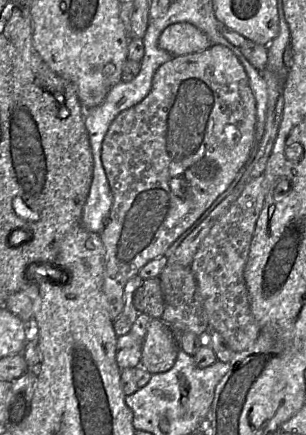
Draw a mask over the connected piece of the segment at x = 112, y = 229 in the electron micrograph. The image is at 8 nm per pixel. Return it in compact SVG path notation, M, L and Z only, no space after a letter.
M211 44L203 51L173 56L156 70L148 95L136 105L120 112L112 121L102 143L102 163L113 195L112 207L101 233L105 248L103 293L107 310L114 321L124 308L124 288L129 279L153 259L173 254L181 241L193 231L212 210L213 202L235 179L240 169L251 160L256 128L256 101L247 73L231 49L222 44Z

